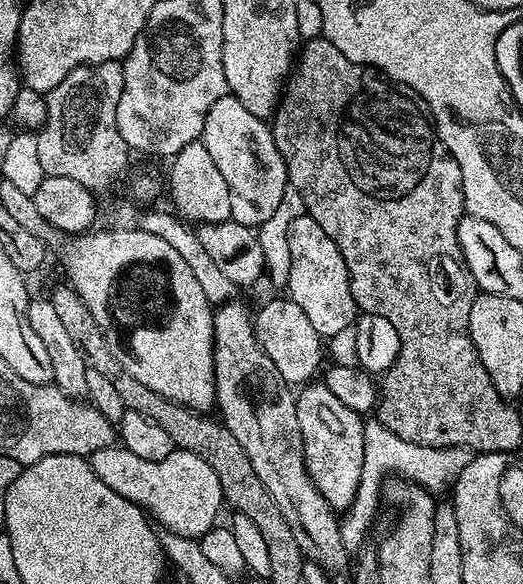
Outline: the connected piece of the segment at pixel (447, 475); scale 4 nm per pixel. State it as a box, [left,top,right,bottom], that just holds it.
[340,419,473,551]

